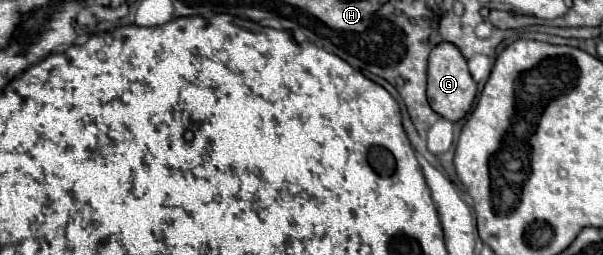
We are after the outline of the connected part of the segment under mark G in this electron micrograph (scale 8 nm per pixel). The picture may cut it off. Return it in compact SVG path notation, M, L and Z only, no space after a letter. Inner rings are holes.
M440 43L432 49L428 59L428 103L430 107L448 121L460 121L472 109L476 97L476 83L470 77L466 59L452 43Z

